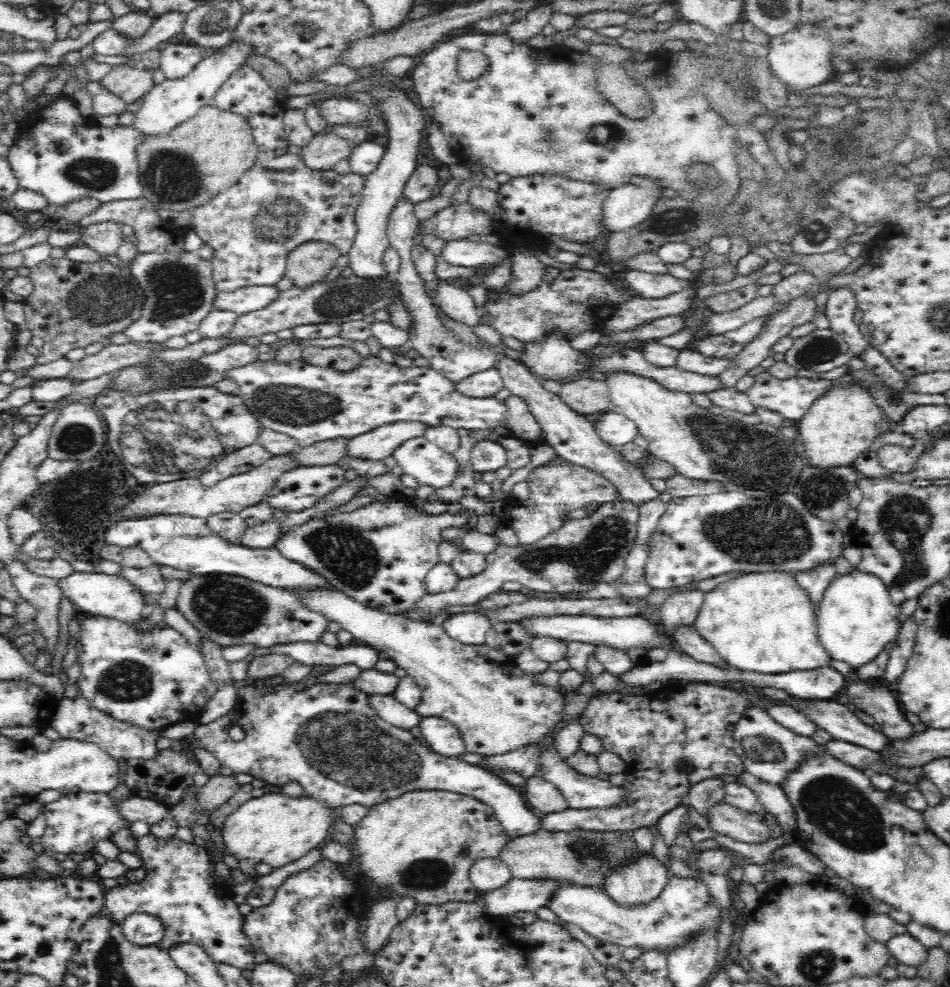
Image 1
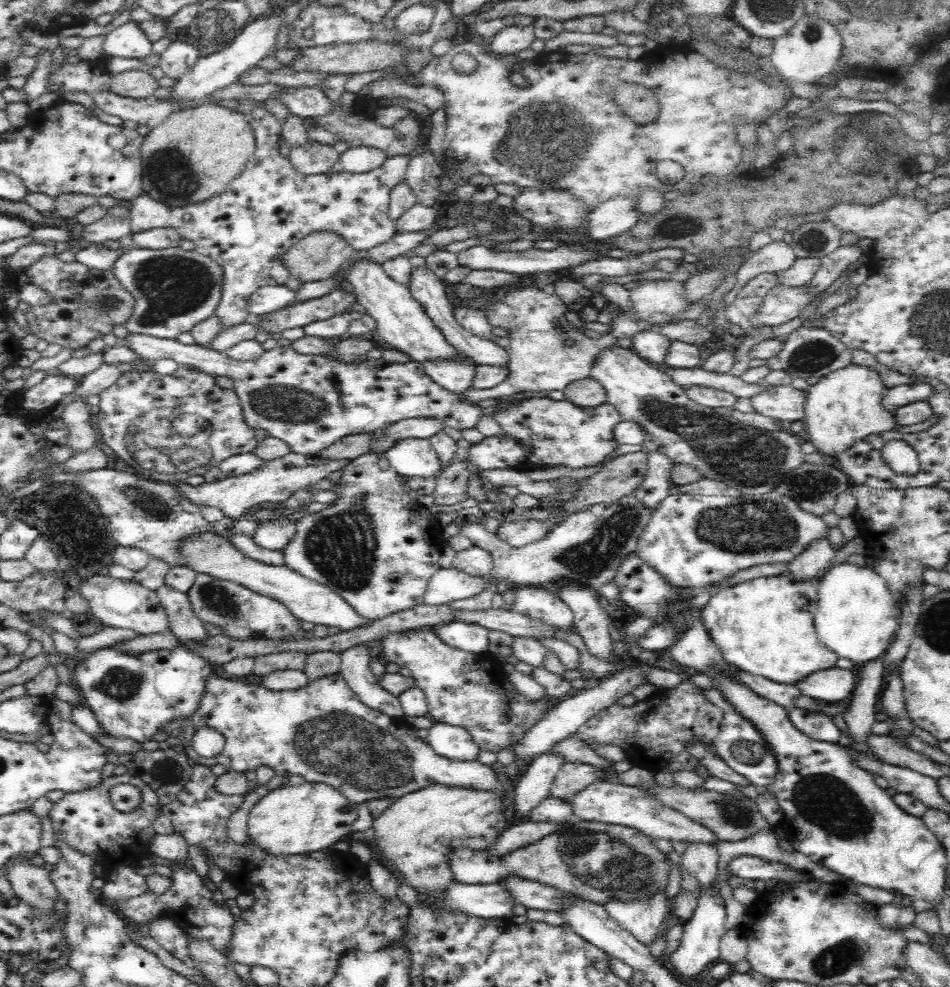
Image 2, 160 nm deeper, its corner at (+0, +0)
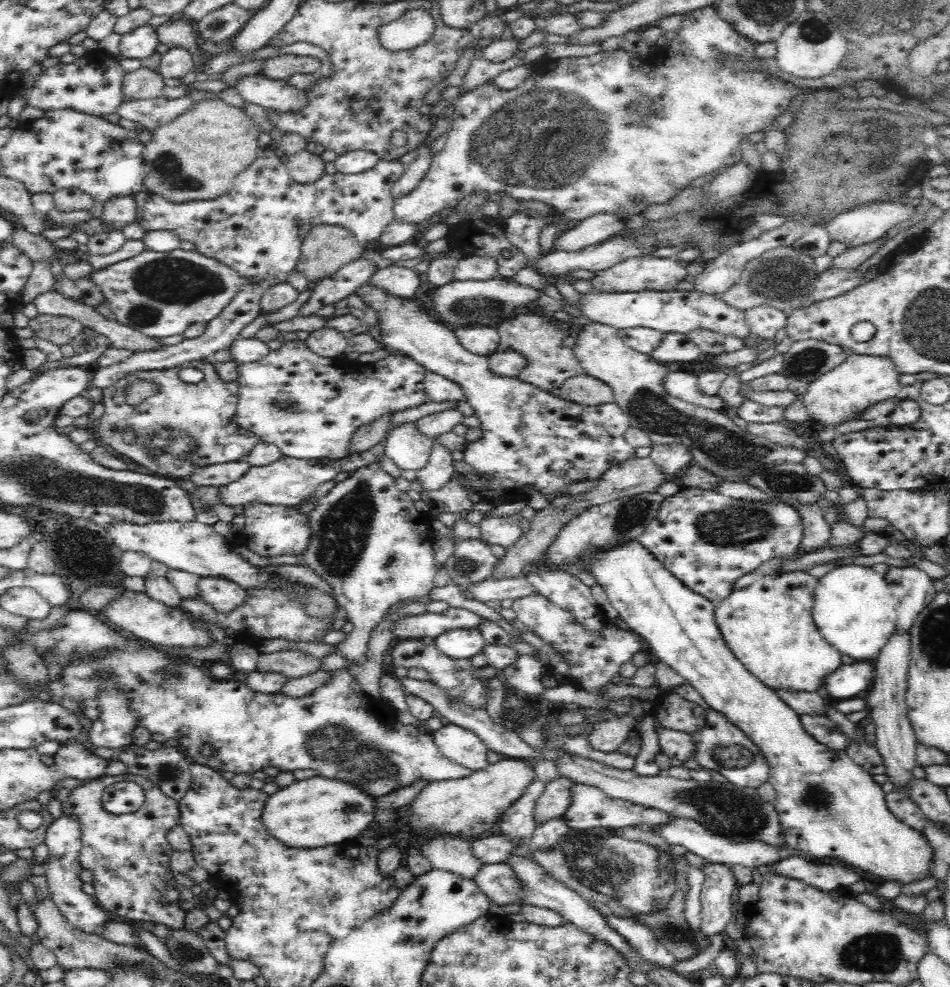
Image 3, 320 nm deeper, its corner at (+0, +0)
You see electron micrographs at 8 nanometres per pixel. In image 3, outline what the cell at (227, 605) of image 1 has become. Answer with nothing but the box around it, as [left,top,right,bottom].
[198,576,244,613]

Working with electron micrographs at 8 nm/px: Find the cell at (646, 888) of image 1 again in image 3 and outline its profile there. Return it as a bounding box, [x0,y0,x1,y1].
[606,915,675,969]

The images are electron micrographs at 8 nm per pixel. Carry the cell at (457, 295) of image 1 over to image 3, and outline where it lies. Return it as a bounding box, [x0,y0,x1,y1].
[455,327,500,357]

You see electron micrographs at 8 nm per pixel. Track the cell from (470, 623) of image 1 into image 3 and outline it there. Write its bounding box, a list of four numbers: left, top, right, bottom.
[433,628,485,660]

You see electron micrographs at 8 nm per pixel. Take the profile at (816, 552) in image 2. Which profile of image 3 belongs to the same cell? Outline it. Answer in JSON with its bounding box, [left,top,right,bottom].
[793,502,831,553]

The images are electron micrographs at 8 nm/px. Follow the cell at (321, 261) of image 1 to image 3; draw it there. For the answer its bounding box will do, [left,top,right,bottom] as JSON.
[296,224,366,281]

